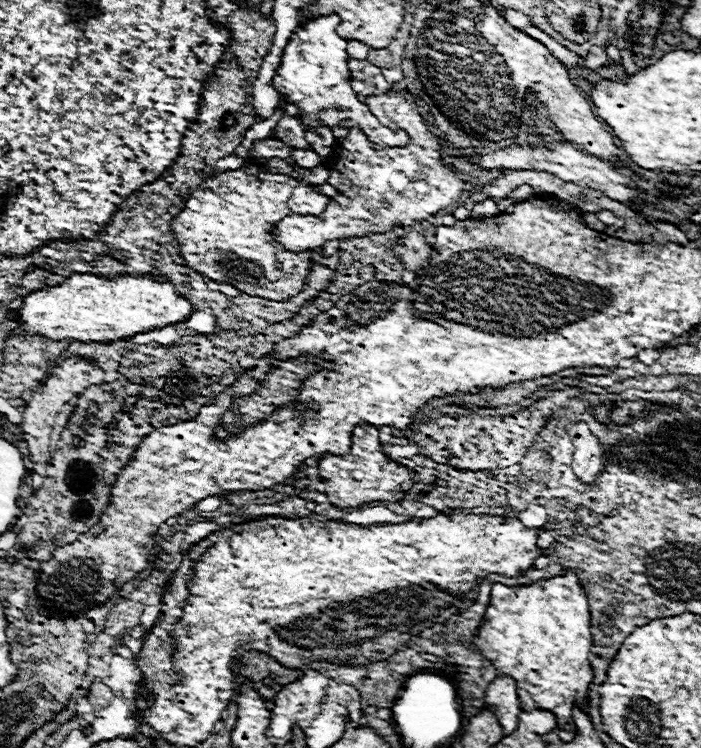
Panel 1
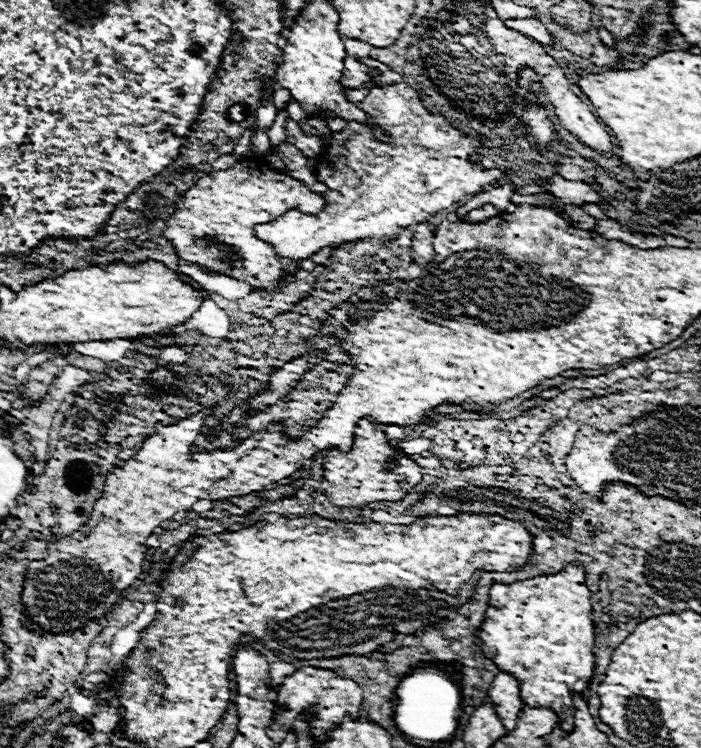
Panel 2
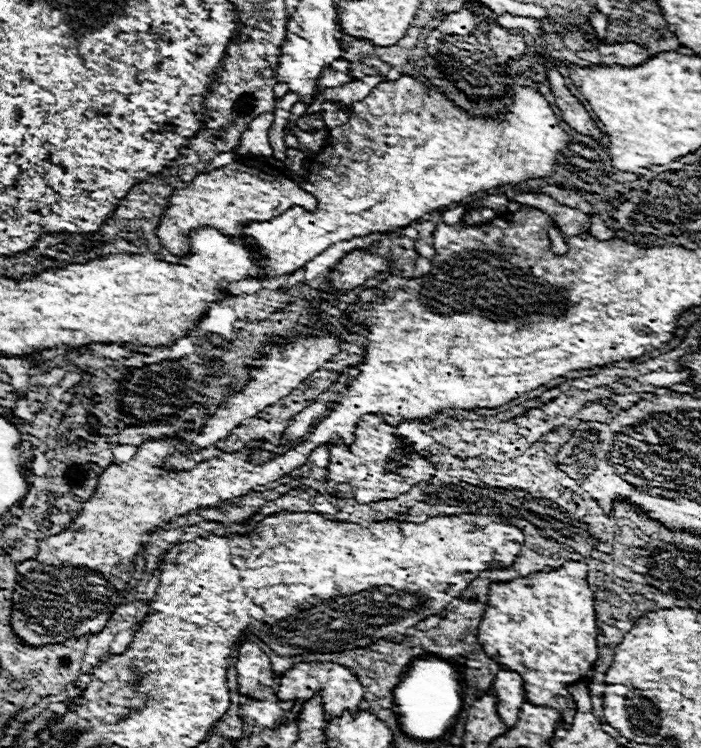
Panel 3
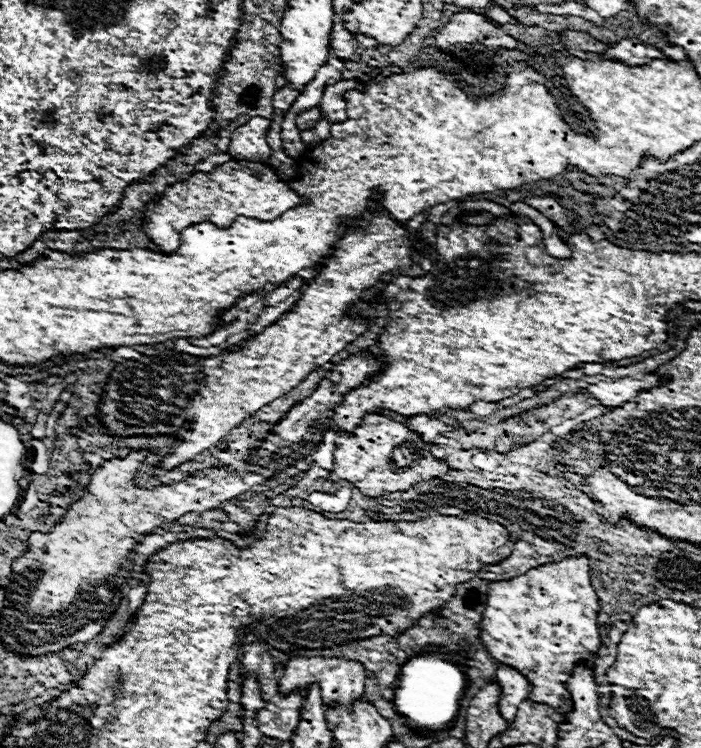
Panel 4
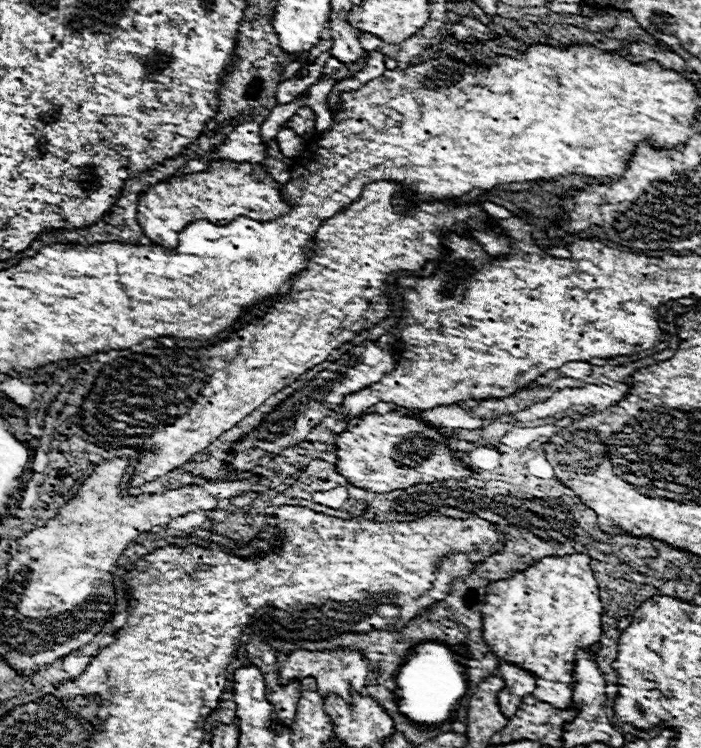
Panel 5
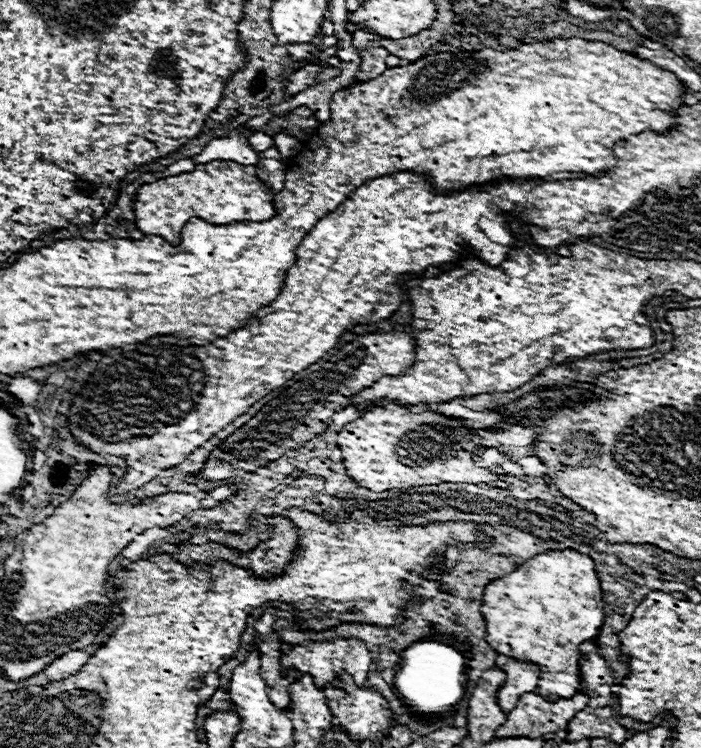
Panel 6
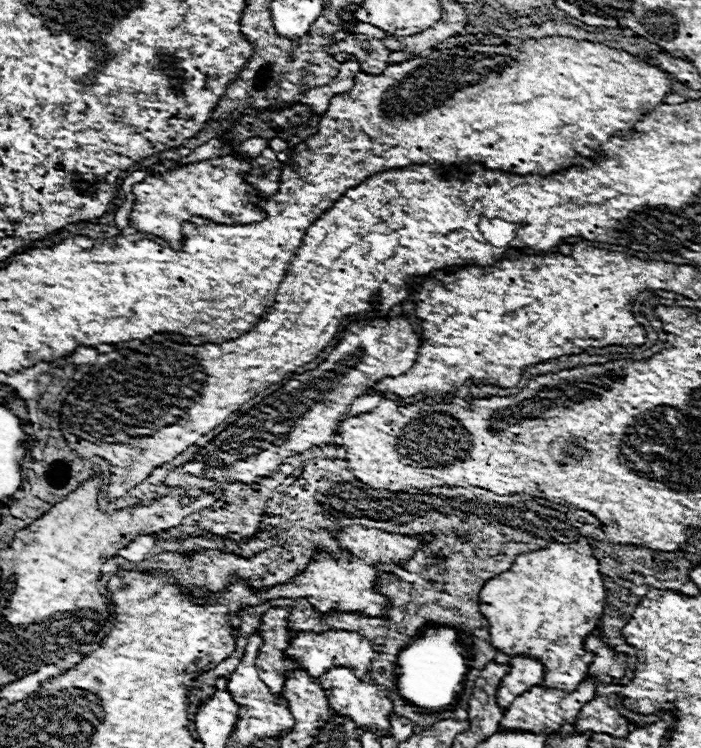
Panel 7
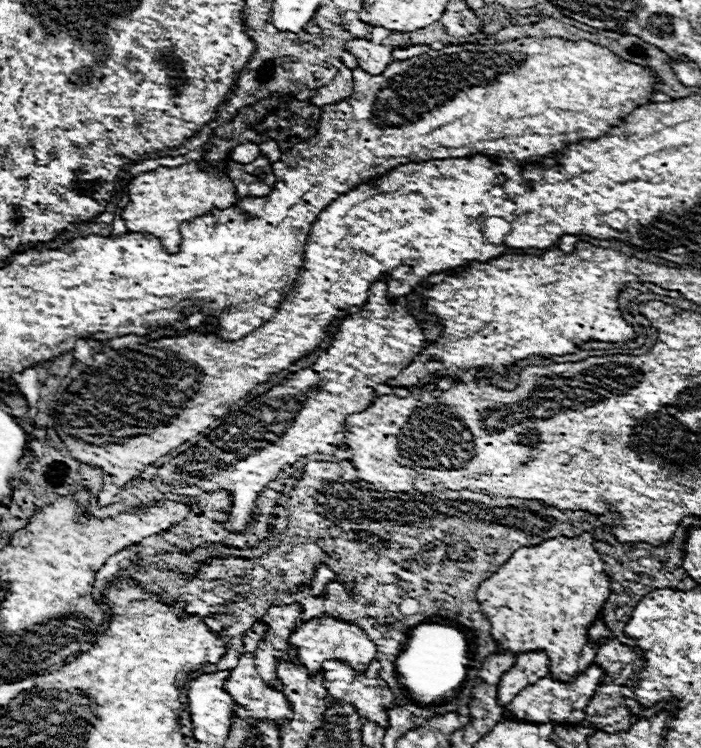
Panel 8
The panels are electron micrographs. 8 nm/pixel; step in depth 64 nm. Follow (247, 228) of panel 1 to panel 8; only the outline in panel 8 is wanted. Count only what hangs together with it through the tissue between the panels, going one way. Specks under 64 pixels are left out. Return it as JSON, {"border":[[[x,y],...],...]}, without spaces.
{"border":[[[188,162],[176,168],[156,168],[138,174],[130,182],[130,202],[122,210],[122,220],[128,232],[148,232],[160,240],[166,250],[180,248],[180,224],[204,216],[212,208],[226,210],[236,202],[234,184],[224,174],[226,164],[220,164],[220,172],[212,174],[200,170],[197,162]]]}

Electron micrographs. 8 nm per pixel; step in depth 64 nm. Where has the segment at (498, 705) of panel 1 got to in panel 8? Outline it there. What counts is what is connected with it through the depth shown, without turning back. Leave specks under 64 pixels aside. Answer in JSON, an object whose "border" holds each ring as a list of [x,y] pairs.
{"border":[[[542,650],[518,654],[514,668],[510,668],[506,676],[502,676],[502,684],[498,686],[498,704],[506,706],[520,690],[544,678],[548,674],[548,666],[550,660]]]}

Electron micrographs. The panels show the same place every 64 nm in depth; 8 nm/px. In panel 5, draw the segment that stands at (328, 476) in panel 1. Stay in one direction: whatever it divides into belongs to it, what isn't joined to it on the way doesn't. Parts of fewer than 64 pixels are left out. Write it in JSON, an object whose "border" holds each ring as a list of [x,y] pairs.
{"border":[[[390,410],[388,414],[364,414],[336,438],[336,468],[350,484],[376,494],[406,490],[420,482],[430,484],[436,480],[468,478],[474,472],[462,462],[456,462],[454,450],[446,442],[448,438],[452,436],[442,432],[442,428],[430,428],[418,416],[404,416],[396,410]]]}

